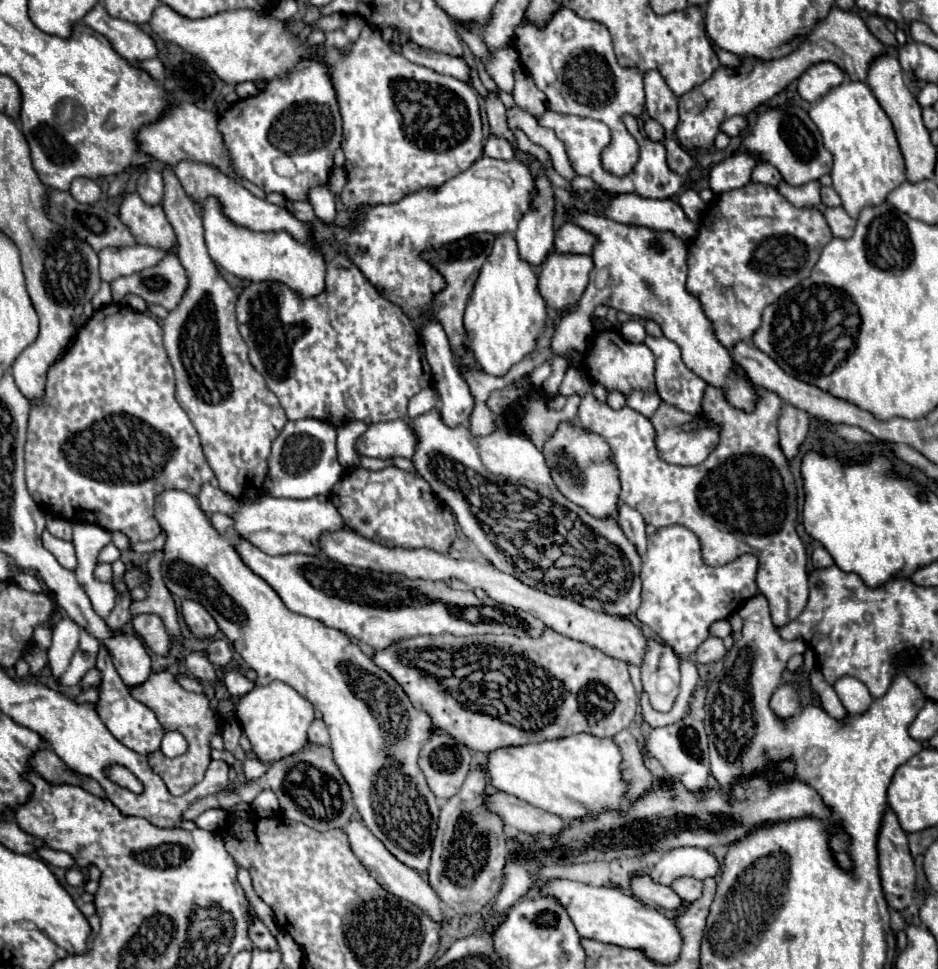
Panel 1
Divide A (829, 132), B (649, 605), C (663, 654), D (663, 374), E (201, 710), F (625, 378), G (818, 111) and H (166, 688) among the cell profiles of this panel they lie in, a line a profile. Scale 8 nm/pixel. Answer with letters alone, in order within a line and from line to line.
A G
B
C
D
E H
F

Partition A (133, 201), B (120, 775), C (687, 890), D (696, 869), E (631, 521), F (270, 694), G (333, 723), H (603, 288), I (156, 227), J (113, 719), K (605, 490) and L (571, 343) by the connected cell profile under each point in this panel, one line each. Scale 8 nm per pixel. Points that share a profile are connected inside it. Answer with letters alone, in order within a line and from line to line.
A I
B
C
D
E
F
G
H L
J
K

